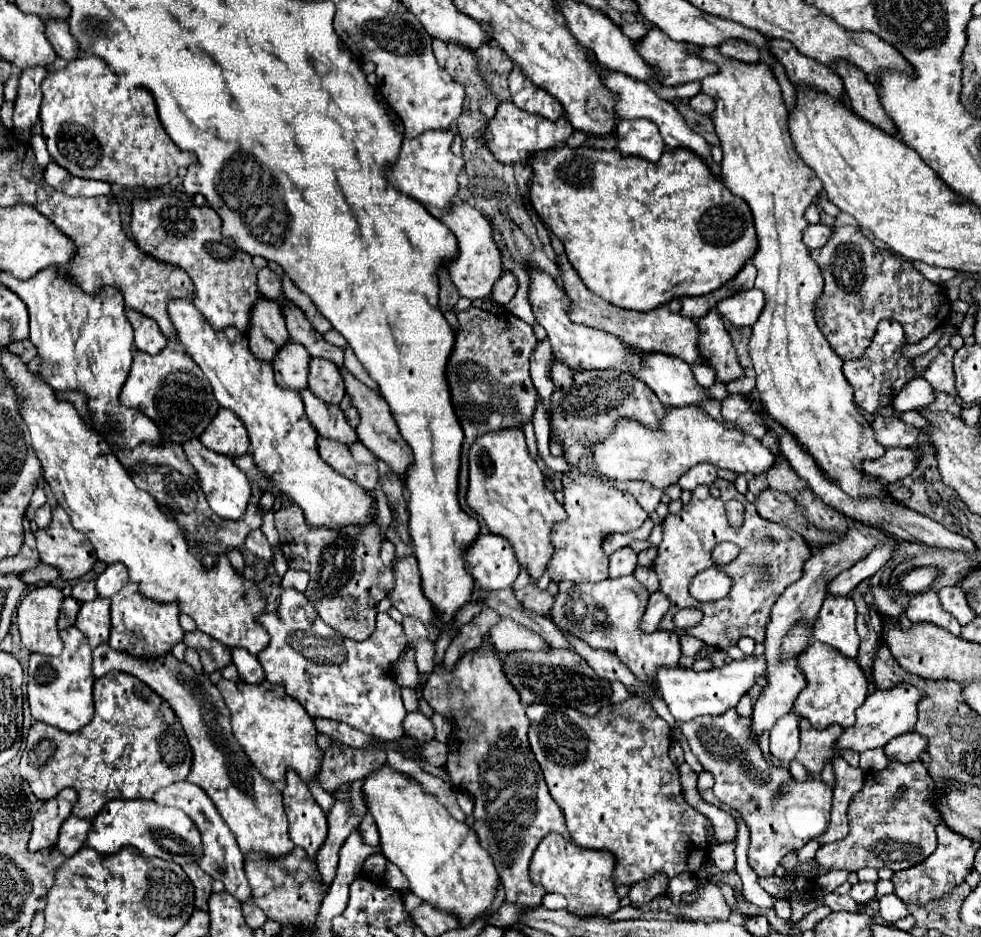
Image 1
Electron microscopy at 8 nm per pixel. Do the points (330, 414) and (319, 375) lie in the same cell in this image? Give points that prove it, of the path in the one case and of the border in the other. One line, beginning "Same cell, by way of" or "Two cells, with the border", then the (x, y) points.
Two cells, with the border (307, 388), (310, 388), (314, 392), (314, 395), (317, 395), (322, 401), (334, 405), (339, 404)

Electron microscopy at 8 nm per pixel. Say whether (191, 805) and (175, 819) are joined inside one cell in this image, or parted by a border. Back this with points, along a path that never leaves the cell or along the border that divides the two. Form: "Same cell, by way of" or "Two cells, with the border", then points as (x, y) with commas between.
Two cells, with the border (153, 800), (160, 805), (174, 806), (181, 809), (196, 824), (203, 843), (203, 854), (201, 854), (199, 864)

